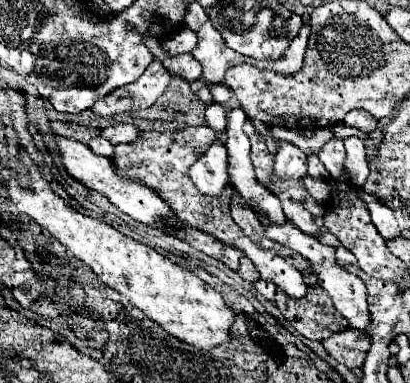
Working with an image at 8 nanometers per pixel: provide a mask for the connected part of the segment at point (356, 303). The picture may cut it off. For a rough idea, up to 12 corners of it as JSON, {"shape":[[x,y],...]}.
{"shape":[[258,220],[270,240],[312,262],[352,328],[368,326],[368,290],[336,264],[334,248],[290,222]]}

